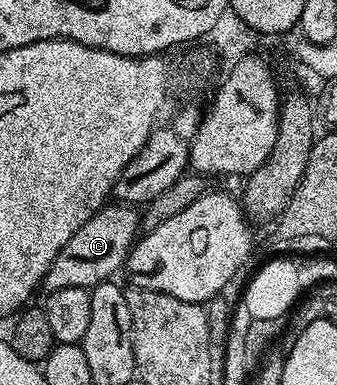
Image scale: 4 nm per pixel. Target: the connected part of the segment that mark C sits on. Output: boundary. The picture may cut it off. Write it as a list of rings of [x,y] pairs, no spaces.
[[[118,201],[104,205],[96,215],[89,217],[89,221],[85,221],[85,225],[81,225],[81,229],[77,229],[77,233],[73,233],[73,237],[69,237],[69,241],[65,241],[65,249],[57,253],[53,265],[49,265],[45,273],[42,290],[50,293],[74,287],[90,289],[99,283],[108,282],[114,276],[111,274],[126,264],[127,256],[130,255],[140,231],[141,215],[134,206]]]

